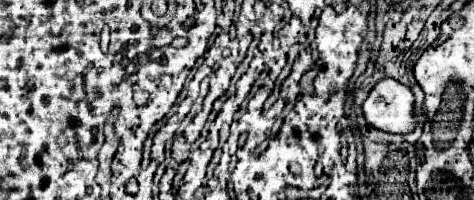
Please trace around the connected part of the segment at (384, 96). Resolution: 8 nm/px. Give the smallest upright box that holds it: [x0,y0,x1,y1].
[362,78,416,132]

